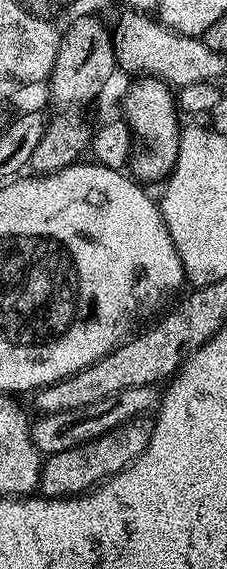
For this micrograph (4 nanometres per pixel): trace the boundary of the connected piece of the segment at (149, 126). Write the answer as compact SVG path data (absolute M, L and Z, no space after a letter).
M140 76L138 81L139 85L133 86L131 94L123 101L122 116L131 126L129 169L132 174L139 173L135 175L140 182L162 182L165 175L171 172L178 157L181 113L173 100L172 86L160 81L158 77Z

